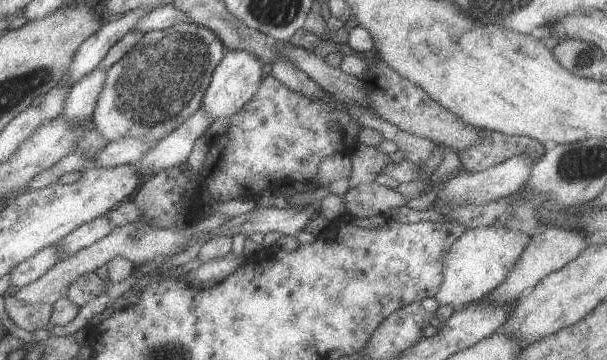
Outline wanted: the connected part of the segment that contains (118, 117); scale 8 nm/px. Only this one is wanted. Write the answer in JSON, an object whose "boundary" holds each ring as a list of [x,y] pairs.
{"boundary":[[[181,23],[151,31],[108,69],[107,82],[97,101],[95,129],[110,143],[125,138],[143,138],[156,143],[167,138],[199,111],[227,46],[219,34],[197,23]]]}

